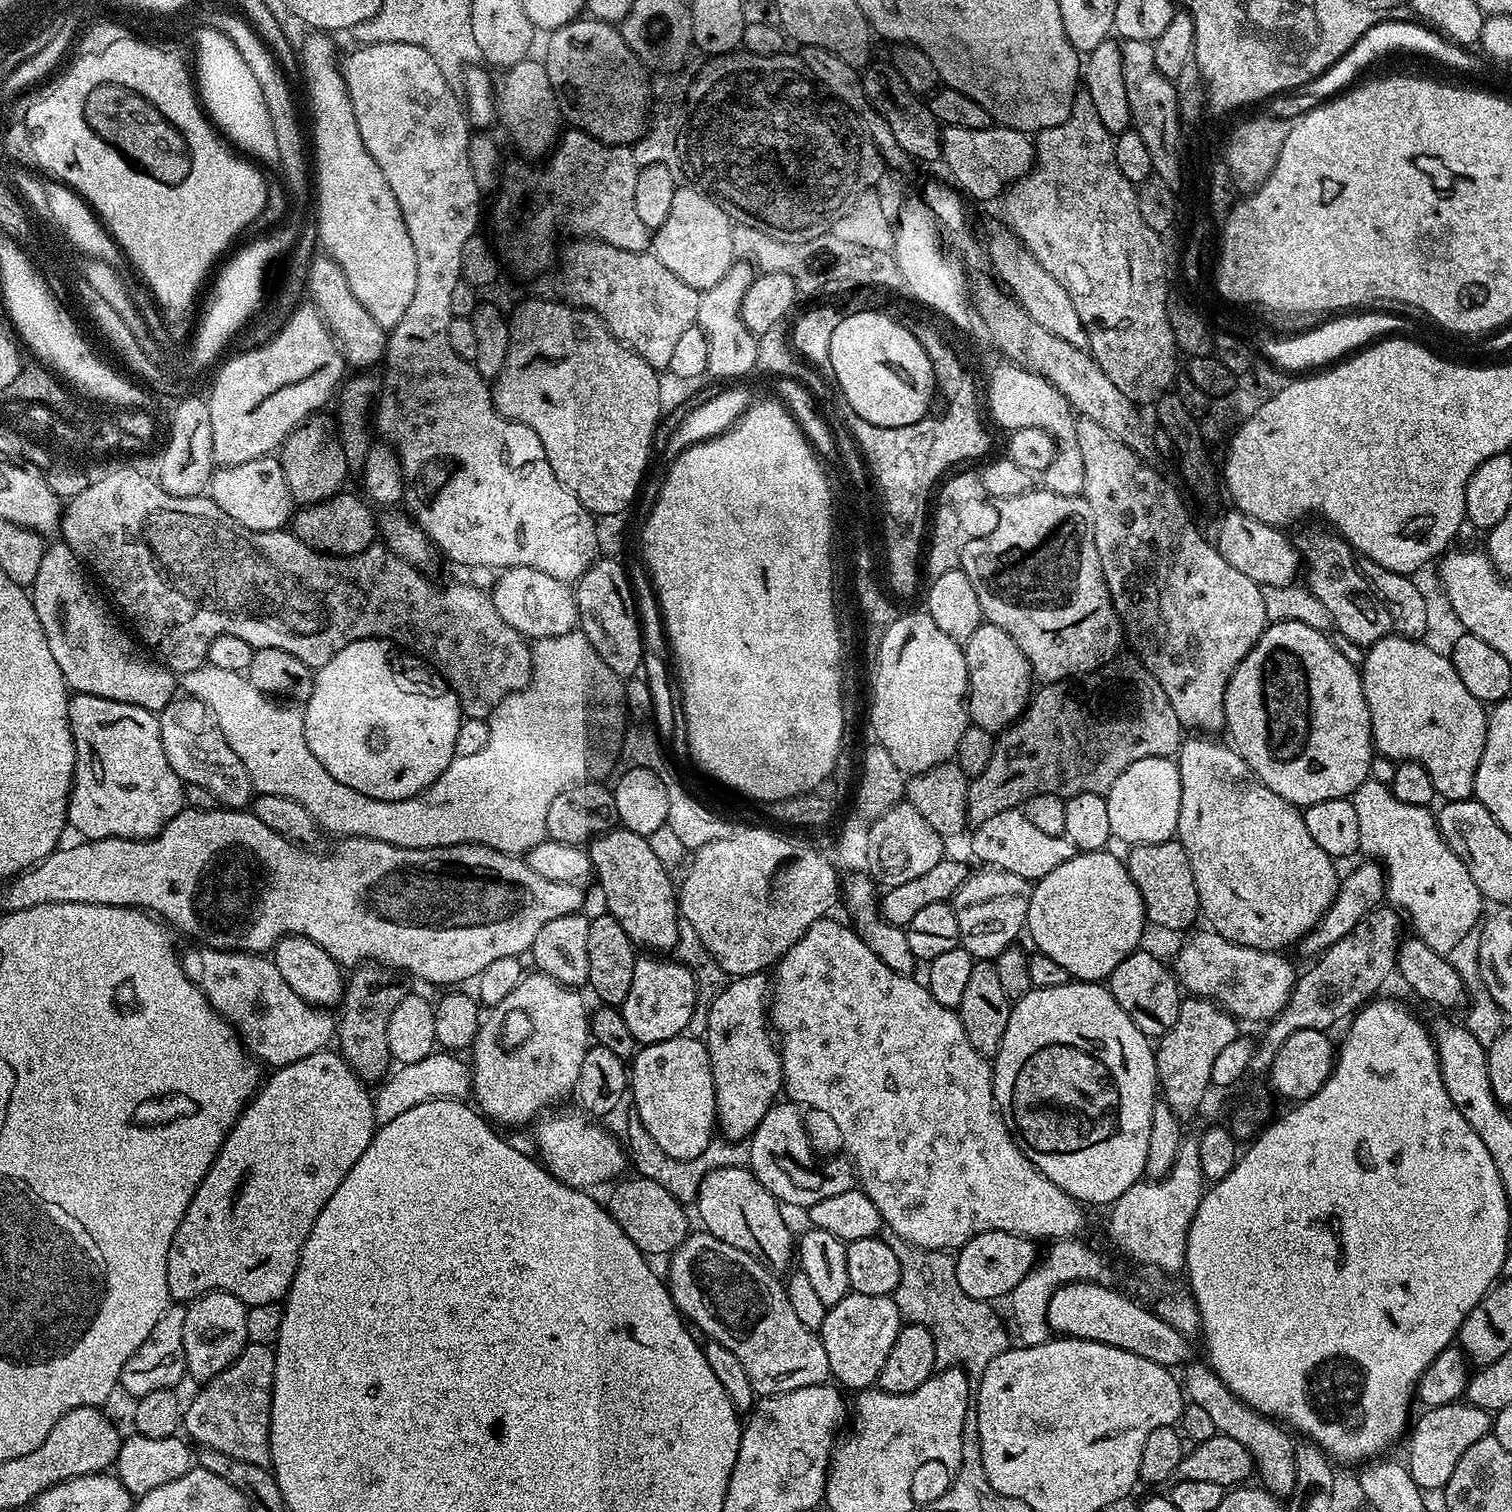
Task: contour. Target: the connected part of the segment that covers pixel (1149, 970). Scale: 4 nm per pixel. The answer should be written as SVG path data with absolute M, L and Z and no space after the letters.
M1141 950L1131 952L1108 976L1106 987L1112 997L1130 1014L1134 1026L1142 1030L1142 1034L1149 1038L1159 1038L1169 1032L1178 1022L1182 989L1176 979L1176 973L1165 961Z

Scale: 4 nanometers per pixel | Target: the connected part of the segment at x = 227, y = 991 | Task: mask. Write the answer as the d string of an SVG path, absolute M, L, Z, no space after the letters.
M192 947L196 948L182 956L185 974L200 985L210 1006L236 1029L245 1049L261 1065L269 1064L272 1070L285 1068L310 1054L325 1051L331 1040L333 1043L338 1032L337 1017L294 994L267 955Z

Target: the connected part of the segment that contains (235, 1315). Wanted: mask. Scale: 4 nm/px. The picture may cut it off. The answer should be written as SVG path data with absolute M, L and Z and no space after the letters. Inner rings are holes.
M217 1290L207 1292L198 1300L187 1305L186 1330L182 1330L182 1340L186 1346L187 1375L199 1382L213 1380L222 1370L226 1370L240 1357L240 1351L248 1343L246 1334L246 1314L248 1308L234 1294Z

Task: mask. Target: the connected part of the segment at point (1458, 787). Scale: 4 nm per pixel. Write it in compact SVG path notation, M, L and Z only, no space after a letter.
M1395 634L1371 645L1362 661L1364 693L1372 715L1372 739L1380 742L1384 732L1400 732L1400 748L1408 760L1424 765L1436 787L1437 797L1449 800L1466 800L1474 793L1474 778L1482 750L1486 746L1488 712L1485 705L1458 678L1458 670L1451 659L1419 639Z

